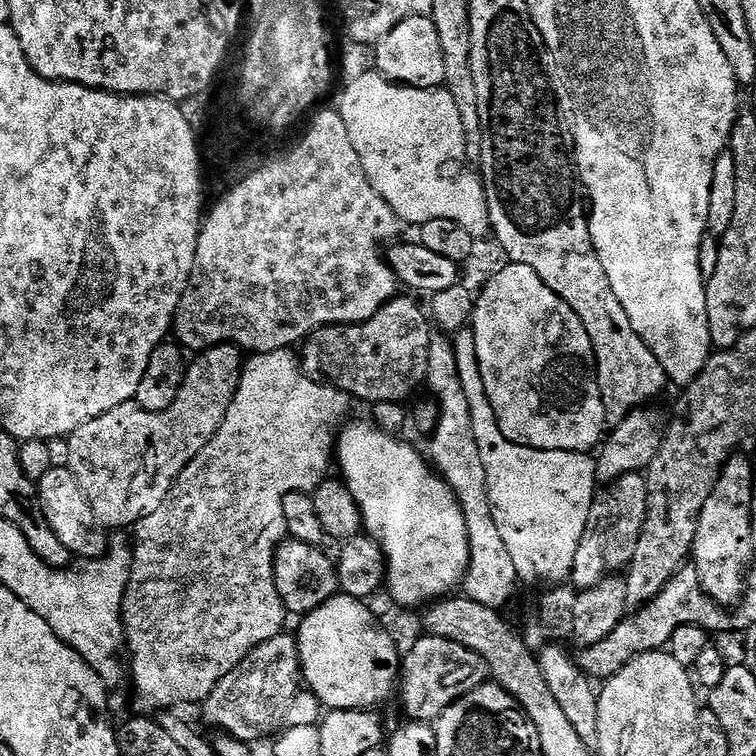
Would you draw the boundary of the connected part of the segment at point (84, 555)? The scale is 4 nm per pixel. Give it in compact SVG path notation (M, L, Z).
M60 466L48 471L37 481L37 503L47 524L58 535L59 541L73 554L73 557L85 559L101 559L110 546L107 533L101 528L93 513L84 491L78 486L67 467Z

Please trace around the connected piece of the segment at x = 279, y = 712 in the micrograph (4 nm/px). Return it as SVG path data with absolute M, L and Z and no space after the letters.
M281 634L270 638L270 642L262 642L262 646L254 649L222 678L222 682L218 682L218 686L214 686L202 704L204 720L220 728L216 730L221 733L245 742L257 742L285 723L290 704L301 688L300 655L295 635Z

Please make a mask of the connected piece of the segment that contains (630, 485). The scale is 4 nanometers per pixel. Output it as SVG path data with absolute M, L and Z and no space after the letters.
M627 472L607 486L601 487L590 506L590 518L586 522L586 530L582 534L582 542L578 542L578 554L574 554L574 566L570 577L573 589L592 588L598 582L609 579L613 574L620 574L627 569L634 558L634 546L638 546L638 538L642 534L642 526L648 520L648 482L641 473Z

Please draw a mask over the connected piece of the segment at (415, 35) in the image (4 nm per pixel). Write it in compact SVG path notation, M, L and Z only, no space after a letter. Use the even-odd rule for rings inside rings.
M409 14L405 20L398 22L386 35L379 37L375 45L376 64L375 71L394 84L402 84L406 88L439 88L446 78L446 62L442 54L442 42L438 42L438 30L434 26L431 15L416 16Z

